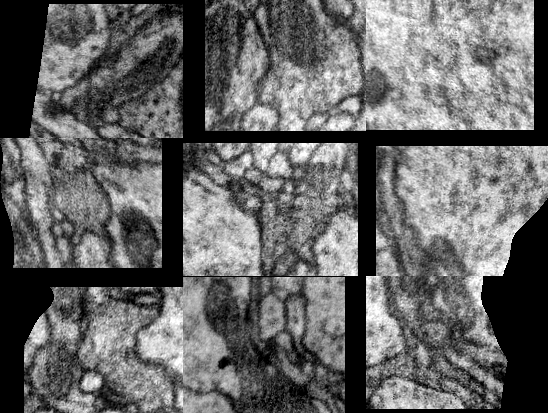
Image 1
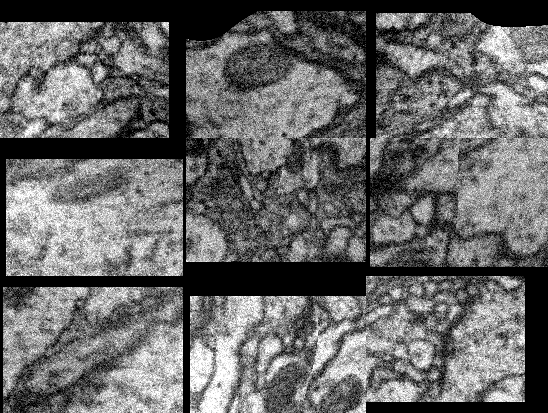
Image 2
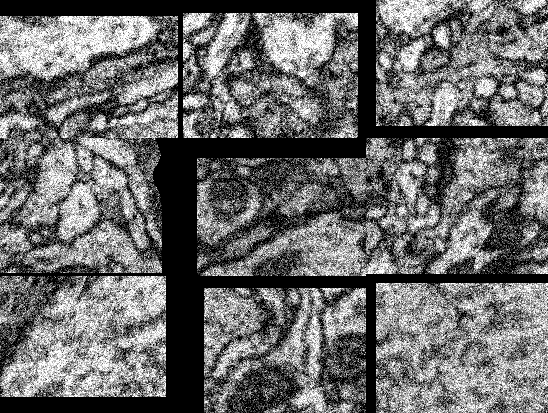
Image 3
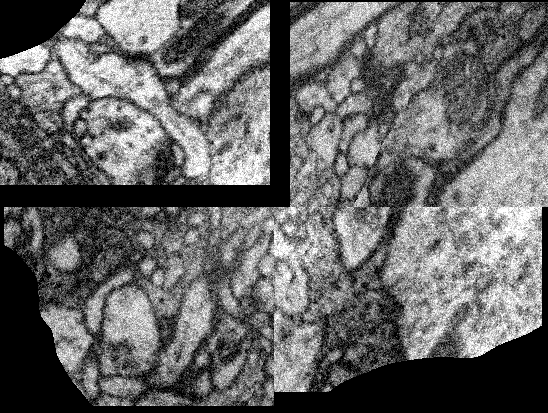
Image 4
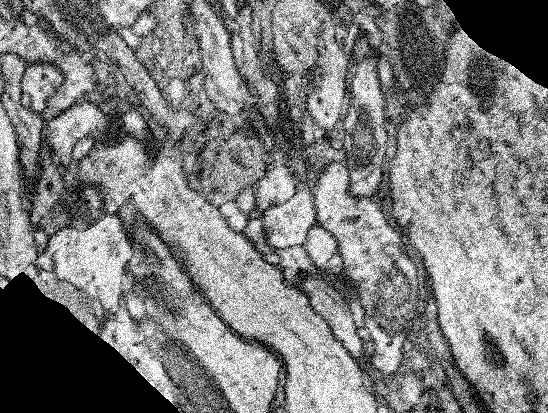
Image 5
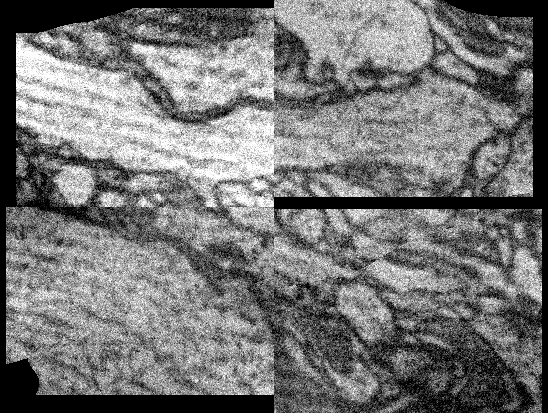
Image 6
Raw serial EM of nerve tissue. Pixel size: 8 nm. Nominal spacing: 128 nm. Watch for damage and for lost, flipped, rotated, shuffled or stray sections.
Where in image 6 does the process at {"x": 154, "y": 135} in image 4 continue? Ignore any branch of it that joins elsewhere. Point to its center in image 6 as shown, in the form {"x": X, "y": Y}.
{"x": 492, "y": 157}

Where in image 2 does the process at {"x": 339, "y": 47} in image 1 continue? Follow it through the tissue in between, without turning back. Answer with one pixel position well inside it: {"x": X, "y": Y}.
{"x": 504, "y": 333}

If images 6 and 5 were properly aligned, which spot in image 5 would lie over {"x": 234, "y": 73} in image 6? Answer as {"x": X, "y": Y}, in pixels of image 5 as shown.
{"x": 231, "y": 362}

